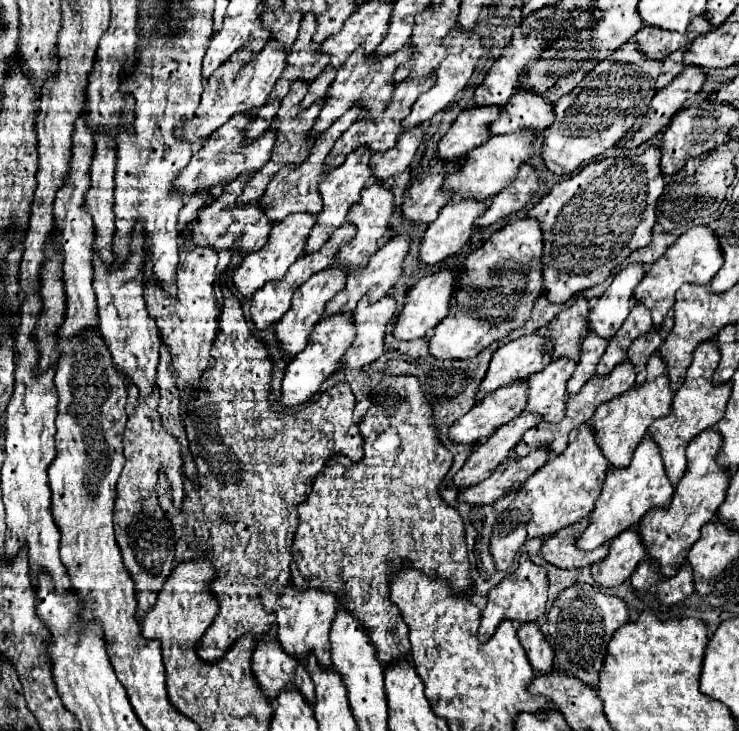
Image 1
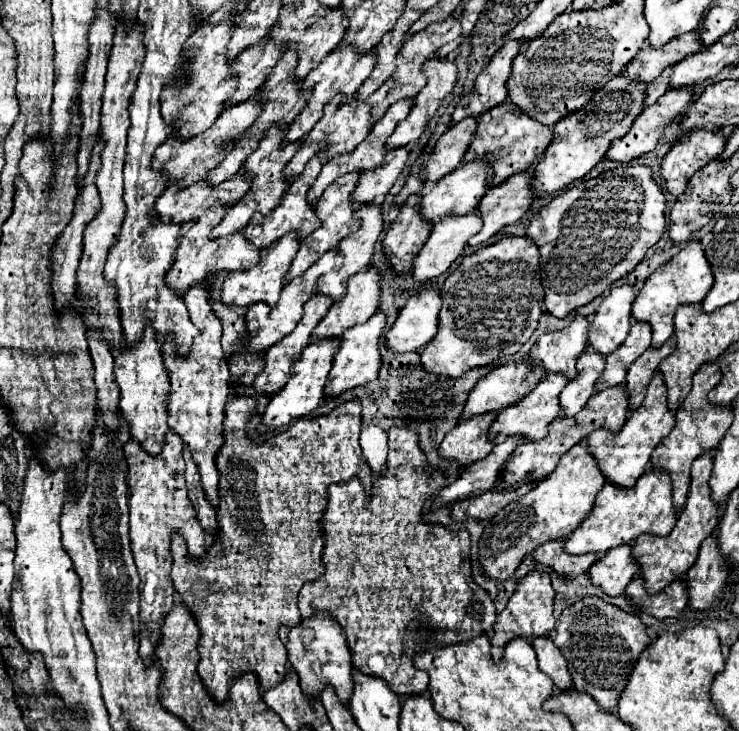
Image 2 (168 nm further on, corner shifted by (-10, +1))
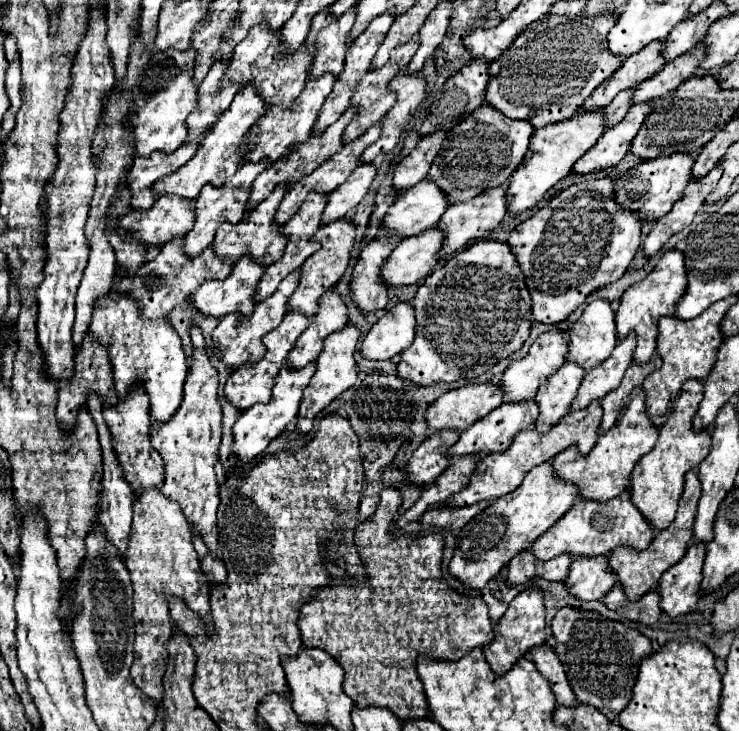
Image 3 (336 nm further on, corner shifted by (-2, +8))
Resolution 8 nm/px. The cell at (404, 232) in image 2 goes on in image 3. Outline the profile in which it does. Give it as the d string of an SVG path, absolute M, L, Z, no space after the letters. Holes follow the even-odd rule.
M386 232L370 240L360 252L360 260L354 266L350 284L354 304L366 314L372 314L376 308L384 308L388 304L388 284L382 280L380 272L398 242L398 234Z

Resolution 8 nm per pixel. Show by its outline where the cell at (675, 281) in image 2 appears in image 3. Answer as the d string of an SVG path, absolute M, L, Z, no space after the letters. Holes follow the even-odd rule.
M668 250L656 264L656 268L642 280L632 284L624 296L620 298L620 306L616 312L618 324L618 338L624 338L630 330L638 336L638 346L634 352L636 362L648 362L656 350L656 336L658 336L658 318L676 314L676 304L686 294L688 286L688 272L684 268L684 254L680 250Z

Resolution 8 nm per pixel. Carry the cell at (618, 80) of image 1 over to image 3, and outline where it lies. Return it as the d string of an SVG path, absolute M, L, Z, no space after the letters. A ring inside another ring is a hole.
M602 108L576 112L568 122L556 122L544 128L536 128L530 140L530 148L524 156L524 162L508 178L508 192L506 192L508 212L520 214L528 208L534 208L558 180L562 180L572 172L572 166L578 162L578 158L582 158L596 144L596 140L604 134L604 130L606 130L606 112Z

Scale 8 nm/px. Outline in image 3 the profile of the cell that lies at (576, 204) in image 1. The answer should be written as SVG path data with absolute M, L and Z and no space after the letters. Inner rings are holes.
M600 176L594 180L584 180L578 184L572 184L570 188L558 192L552 200L548 200L532 218L524 220L516 230L510 232L508 244L514 250L518 264L522 272L526 274L528 290L532 296L532 316L538 322L544 324L556 324L568 318L590 292L594 292L600 286L606 286L610 282L616 282L632 262L642 236L644 220L640 212L626 210L616 202L616 178L612 176ZM572 196L580 196L580 202L576 208L572 208Z

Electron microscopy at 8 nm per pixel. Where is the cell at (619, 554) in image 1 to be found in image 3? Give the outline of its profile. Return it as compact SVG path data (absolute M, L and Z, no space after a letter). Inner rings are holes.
M578 556L564 584L580 600L600 600L616 584L616 574L608 568L608 556Z

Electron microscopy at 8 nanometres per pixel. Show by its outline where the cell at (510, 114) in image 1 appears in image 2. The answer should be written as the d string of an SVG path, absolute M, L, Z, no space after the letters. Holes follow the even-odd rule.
M504 101L480 117L478 127L474 131L474 139L468 147L462 163L468 163L470 159L488 159L488 163L492 163L492 171L494 171L494 179L492 179L492 187L494 187L498 183L504 183L514 173L526 171L534 163L534 159L538 155L542 155L542 151L548 147L550 139L552 139L552 127L538 123L536 119L522 113L510 101Z

